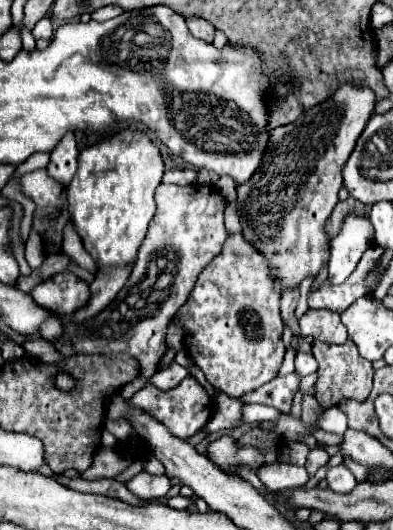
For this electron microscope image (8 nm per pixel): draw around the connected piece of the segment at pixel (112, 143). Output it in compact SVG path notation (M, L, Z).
M134 126L80 153L78 171L66 195L74 229L84 249L96 261L96 267L122 267L136 261L148 223L156 211L154 189L160 185L162 175L164 163L158 147Z

